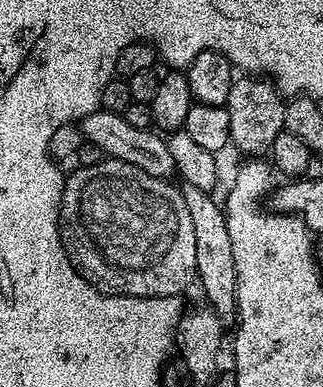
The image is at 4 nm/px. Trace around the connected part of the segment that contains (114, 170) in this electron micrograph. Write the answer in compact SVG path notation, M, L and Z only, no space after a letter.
M101 159L93 166L74 169L64 178L60 204L60 238L72 264L97 282L105 281L109 290L125 297L180 297L183 289L197 280L197 275L194 222L179 188L118 160Z

